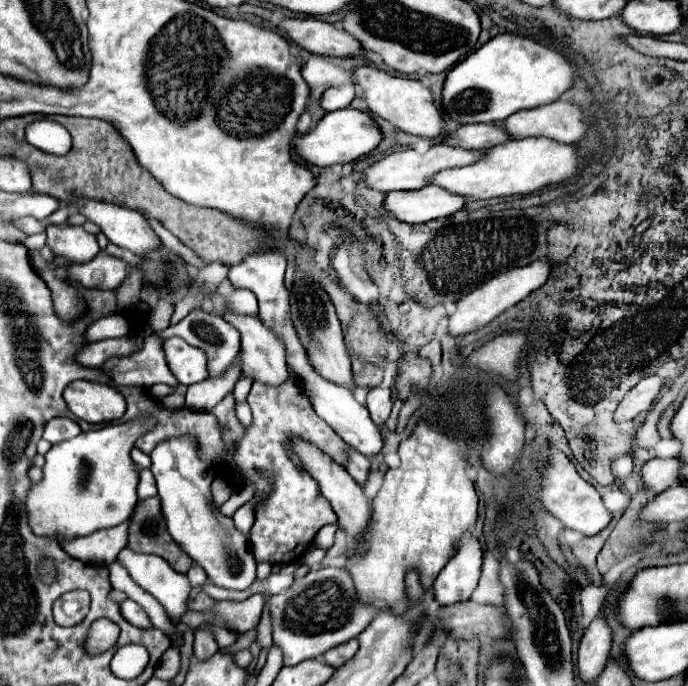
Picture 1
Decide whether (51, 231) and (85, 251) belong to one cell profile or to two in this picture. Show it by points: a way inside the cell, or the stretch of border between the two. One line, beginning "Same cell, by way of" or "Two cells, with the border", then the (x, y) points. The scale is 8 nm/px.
Same cell, by way of (70, 241)

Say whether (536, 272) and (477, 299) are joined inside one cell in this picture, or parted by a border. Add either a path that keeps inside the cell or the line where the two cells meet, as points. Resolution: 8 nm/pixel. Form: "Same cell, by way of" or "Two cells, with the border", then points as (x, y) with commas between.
Same cell, by way of (506, 283)

